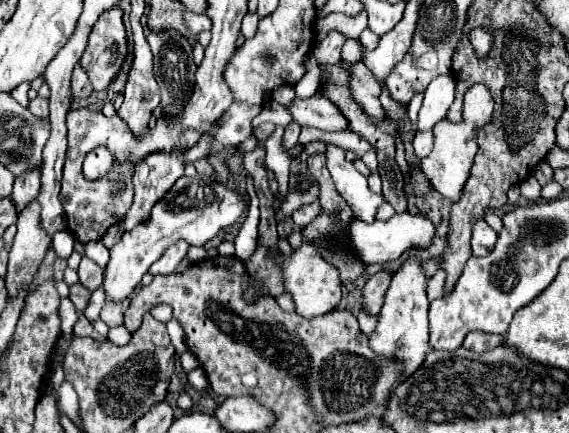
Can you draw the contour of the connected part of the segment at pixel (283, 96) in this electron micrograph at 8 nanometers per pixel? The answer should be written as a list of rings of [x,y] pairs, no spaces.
[[[284,87],[284,89],[276,89],[276,93],[272,93],[272,99],[276,103],[280,103],[282,107],[288,109],[288,105],[294,101],[294,89],[292,87]]]

